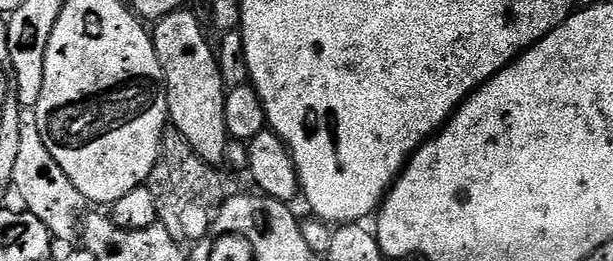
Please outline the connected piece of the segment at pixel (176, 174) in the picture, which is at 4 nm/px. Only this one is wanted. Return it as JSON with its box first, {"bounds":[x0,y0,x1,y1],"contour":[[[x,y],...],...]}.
{"bounds":[154,140,224,243],"contour":[[[169,140],[163,146],[162,163],[157,164],[154,177],[156,202],[160,212],[159,224],[167,227],[177,241],[195,243],[201,241],[212,226],[214,207],[222,201],[220,192],[224,189],[224,177],[217,166],[201,159],[183,140],[175,140]]]}

